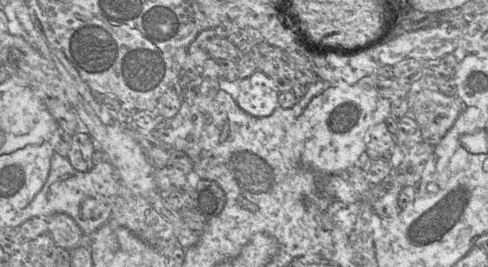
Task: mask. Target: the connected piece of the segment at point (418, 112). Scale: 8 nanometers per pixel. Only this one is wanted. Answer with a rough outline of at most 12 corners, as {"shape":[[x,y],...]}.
{"shape":[[424,88],[410,114],[435,146],[464,106],[457,96]]}

